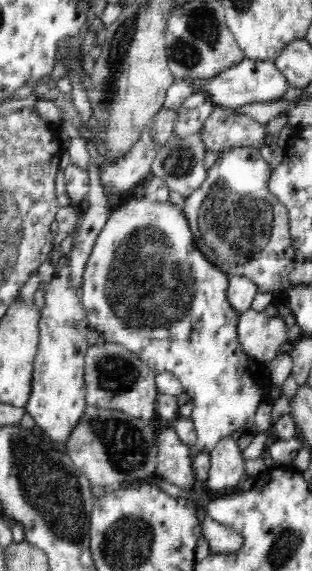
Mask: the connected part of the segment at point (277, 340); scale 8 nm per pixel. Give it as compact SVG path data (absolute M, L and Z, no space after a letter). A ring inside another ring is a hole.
M254 309L239 315L236 332L246 356L264 365L276 360L282 345L289 342L289 329L283 317L266 317L264 312Z

